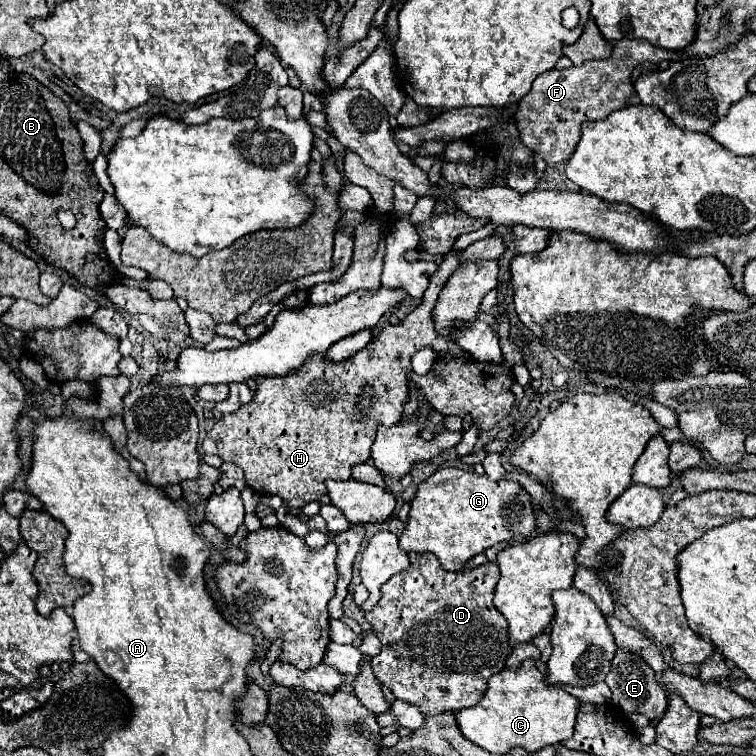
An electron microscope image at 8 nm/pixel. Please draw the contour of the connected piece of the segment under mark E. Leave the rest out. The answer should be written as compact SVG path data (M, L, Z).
M618 650L614 660L612 660L612 670L604 680L610 690L612 690L612 702L618 706L624 714L644 714L648 720L660 720L662 714L666 712L668 706L668 694L666 690L656 682L656 672L640 658L634 656L632 652Z

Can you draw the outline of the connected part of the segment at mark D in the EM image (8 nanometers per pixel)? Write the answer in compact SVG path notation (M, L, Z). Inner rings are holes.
M432 552L420 554L402 574L382 584L382 598L364 614L380 638L380 652L372 658L374 676L388 686L398 700L418 706L422 714L436 716L442 712L458 712L474 706L486 692L488 678L504 668L512 648L508 644L508 622L492 604L500 570L494 562L486 562L470 572L448 572Z

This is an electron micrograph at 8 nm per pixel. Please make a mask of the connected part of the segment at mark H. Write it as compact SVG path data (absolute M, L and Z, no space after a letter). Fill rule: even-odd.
M450 252L430 278L422 302L404 322L384 326L382 334L358 354L344 362L326 362L320 354L310 356L298 370L286 376L258 378L254 398L240 410L222 416L202 442L206 454L216 454L224 462L232 462L244 470L246 484L258 494L278 494L286 506L300 508L306 502L320 500L326 486L324 480L348 480L350 466L370 458L374 430L378 424L396 424L404 416L408 402L406 368L420 348L432 348L438 356L469 357L458 344L440 338L432 324L432 308L448 276L458 268L458 252ZM360 386L374 386L374 406L370 418L360 422L356 398Z

